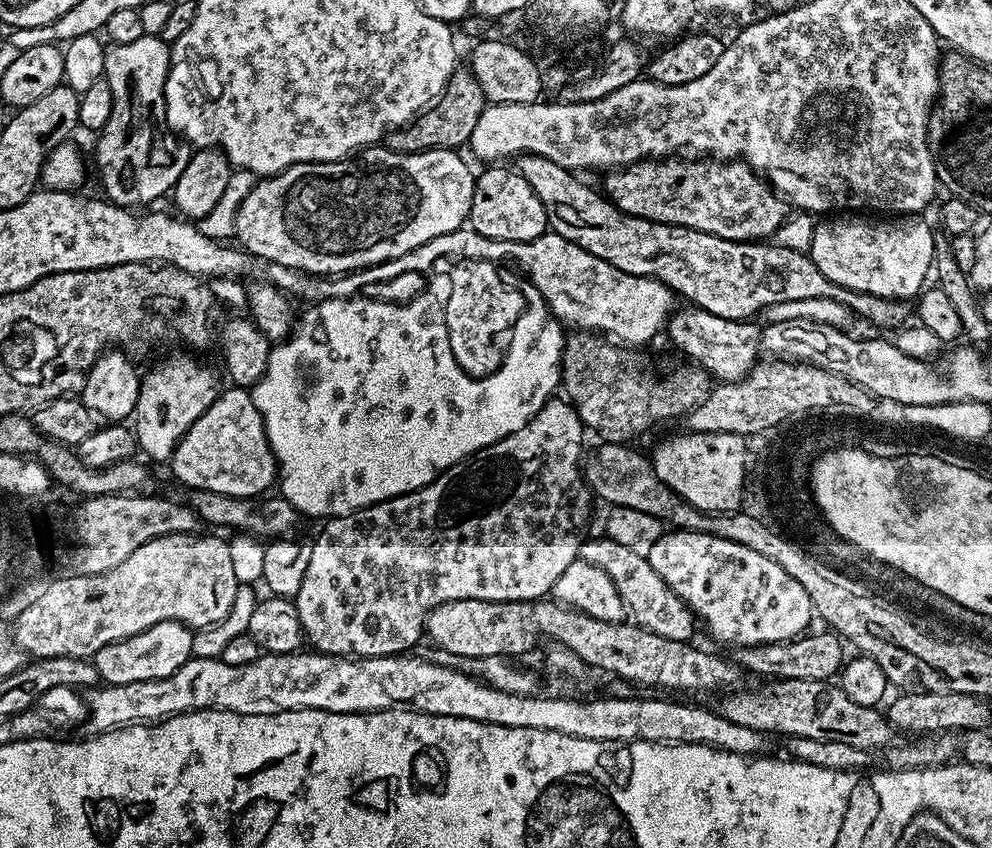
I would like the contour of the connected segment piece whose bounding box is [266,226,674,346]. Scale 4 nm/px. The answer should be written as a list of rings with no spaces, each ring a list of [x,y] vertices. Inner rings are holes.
[[[470,226],[454,230],[450,234],[442,234],[438,238],[430,238],[422,246],[410,250],[393,260],[381,264],[371,264],[368,268],[361,268],[358,272],[345,272],[331,278],[321,278],[294,268],[287,268],[281,264],[268,264],[267,283],[280,289],[285,294],[297,292],[304,302],[318,300],[348,300],[352,296],[363,297],[368,290],[374,288],[386,289],[388,284],[403,281],[410,266],[423,266],[429,262],[439,260],[509,260],[517,264],[525,272],[527,283],[535,286],[547,302],[553,316],[565,325],[573,324],[576,330],[583,330],[589,334],[599,334],[604,338],[611,338],[624,346],[644,346],[647,340],[661,335],[667,325],[669,316],[674,311],[672,299],[674,293],[664,285],[663,280],[655,280],[649,276],[635,276],[626,274],[610,262],[602,258],[594,258],[582,246],[574,246],[566,238],[551,230],[544,232],[538,238],[526,242],[510,242],[509,240],[495,240],[478,234]]]

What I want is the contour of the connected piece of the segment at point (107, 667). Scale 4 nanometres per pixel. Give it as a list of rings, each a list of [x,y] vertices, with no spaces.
[[[173,620],[158,622],[138,634],[134,634],[119,642],[110,642],[110,646],[102,646],[90,658],[96,675],[105,685],[125,684],[126,682],[150,682],[158,678],[166,678],[178,670],[190,658],[192,651],[193,629],[184,624],[176,624]]]

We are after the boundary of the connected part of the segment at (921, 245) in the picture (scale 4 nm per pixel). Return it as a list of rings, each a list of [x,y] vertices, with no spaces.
[[[824,218],[824,220],[815,225],[812,230],[812,246],[810,249],[810,255],[812,261],[814,262],[814,266],[818,266],[818,270],[822,270],[822,274],[826,274],[826,278],[830,282],[834,282],[838,286],[842,286],[843,288],[849,288],[850,290],[854,290],[855,292],[865,292],[866,294],[874,294],[875,296],[885,296],[886,298],[890,298],[891,300],[902,300],[907,301],[909,299],[908,296],[915,297],[917,293],[921,291],[925,287],[926,281],[924,279],[929,279],[930,273],[934,268],[934,261],[932,259],[932,255],[934,254],[934,242],[936,241],[936,236],[934,232],[931,232],[930,229],[927,228],[924,224],[915,224],[915,219],[912,218],[904,218],[901,224],[867,224],[864,220],[832,220],[836,218]]]

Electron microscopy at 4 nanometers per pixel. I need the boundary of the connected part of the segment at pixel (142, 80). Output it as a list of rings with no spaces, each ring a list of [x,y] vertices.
[[[143,36],[138,42],[109,43],[104,49],[104,79],[110,82],[110,94],[114,94],[114,110],[110,110],[110,122],[100,129],[96,140],[96,172],[100,175],[103,195],[111,203],[129,210],[135,204],[152,206],[159,196],[167,197],[186,168],[190,148],[177,136],[168,124],[164,105],[164,87],[168,77],[170,48],[158,36]]]

